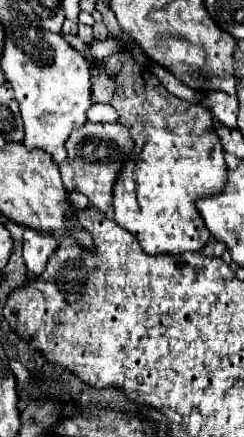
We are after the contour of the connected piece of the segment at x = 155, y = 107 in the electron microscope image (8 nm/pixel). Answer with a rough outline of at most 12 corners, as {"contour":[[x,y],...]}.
{"contour":[[128,50],[92,102],[134,140],[114,220],[148,254],[202,250],[194,202],[224,188],[208,108]]}

